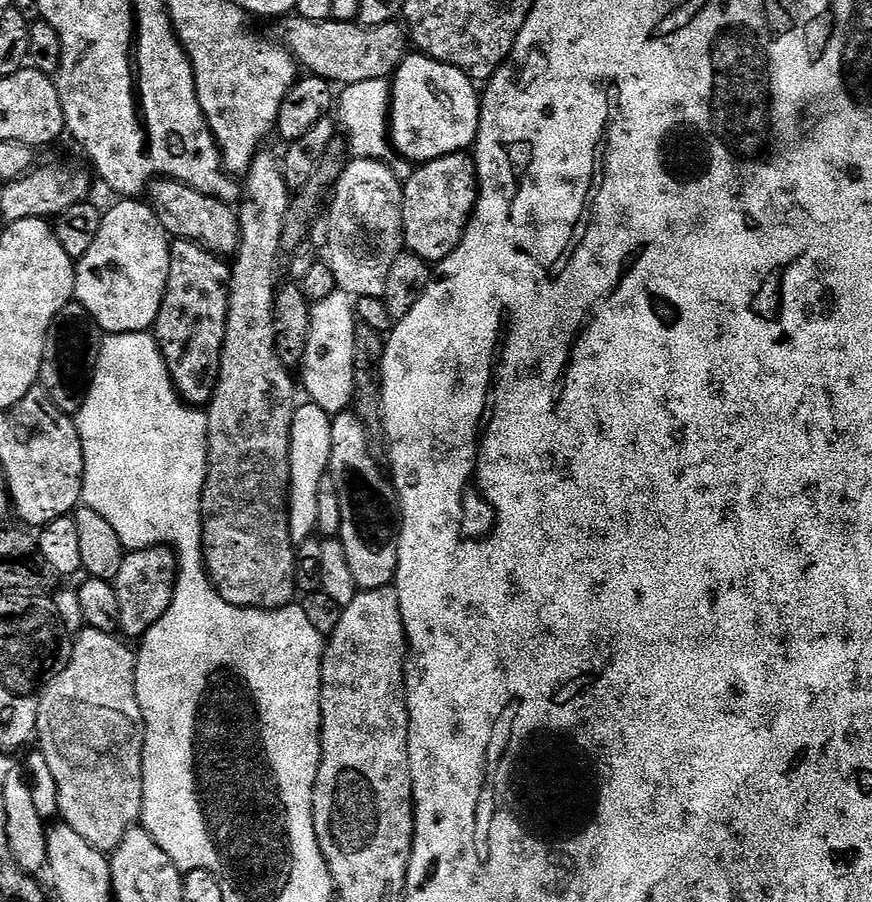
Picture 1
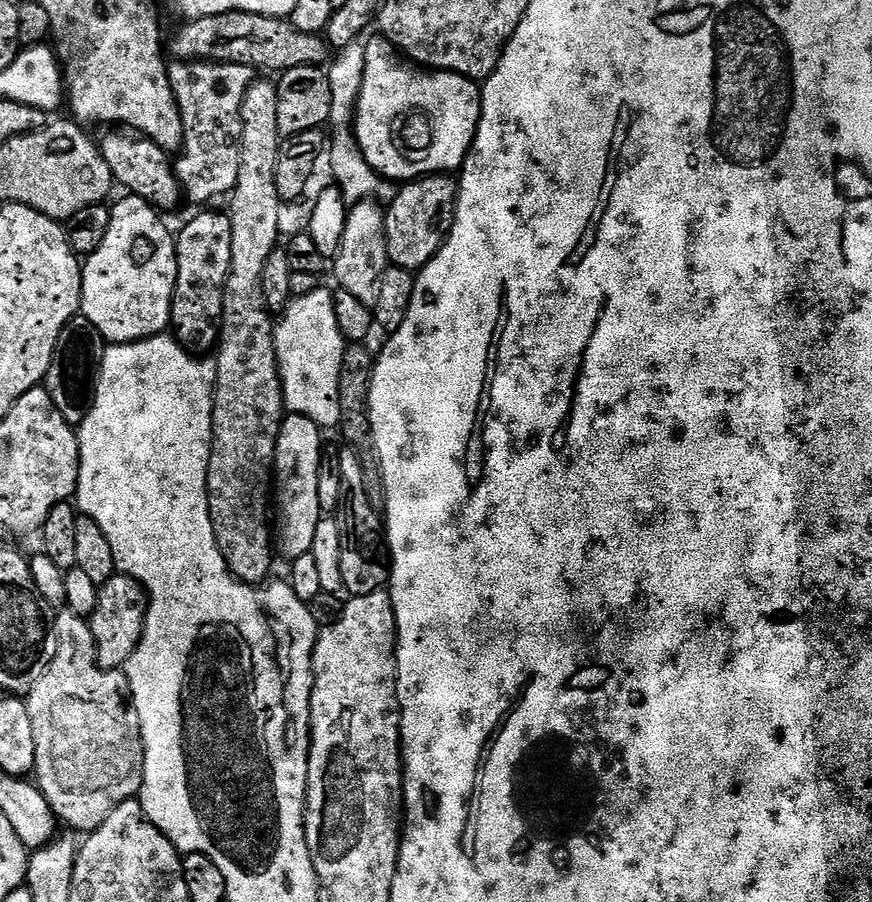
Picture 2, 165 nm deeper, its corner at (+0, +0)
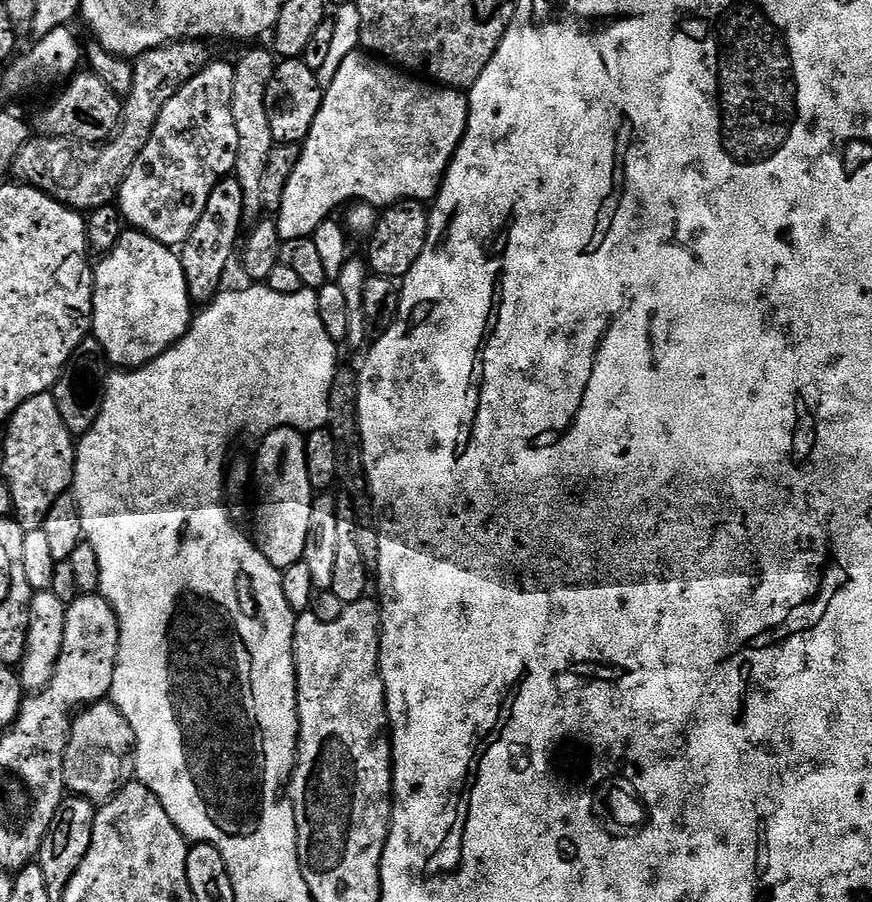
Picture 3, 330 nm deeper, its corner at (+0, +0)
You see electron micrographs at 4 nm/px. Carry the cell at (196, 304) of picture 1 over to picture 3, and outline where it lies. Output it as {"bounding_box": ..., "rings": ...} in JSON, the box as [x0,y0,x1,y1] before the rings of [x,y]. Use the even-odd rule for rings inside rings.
{"bounding_box":[178,178,244,305],"rings":[[[235,178],[220,180],[210,194],[210,202],[206,202],[206,210],[202,210],[202,218],[198,218],[198,222],[192,227],[190,238],[178,252],[182,270],[186,274],[189,297],[197,305],[207,305],[221,291],[224,271],[227,270],[232,255],[235,252],[237,255],[238,245],[242,240],[240,227],[244,223],[244,191],[240,181]]]}

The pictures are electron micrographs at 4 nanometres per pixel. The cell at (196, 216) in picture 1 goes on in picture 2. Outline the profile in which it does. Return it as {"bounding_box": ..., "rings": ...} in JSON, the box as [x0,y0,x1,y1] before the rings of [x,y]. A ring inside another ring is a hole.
{"bounding_box":[99,130,182,214],"rings":[[[112,130],[109,136],[99,137],[100,156],[110,166],[112,179],[125,189],[125,193],[137,196],[151,204],[161,213],[167,214],[182,204],[182,189],[176,178],[169,153],[159,148],[154,141],[139,134],[129,134],[124,130]]]}

